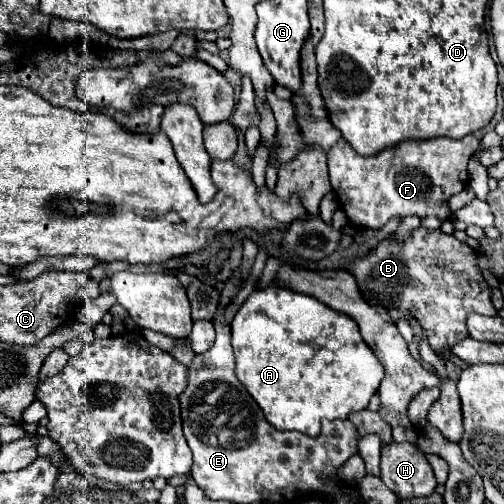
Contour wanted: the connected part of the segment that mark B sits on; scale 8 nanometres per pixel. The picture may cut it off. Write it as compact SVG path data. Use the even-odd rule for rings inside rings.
M420 226L404 240L392 234L366 256L350 260L344 268L356 276L360 294L384 320L396 324L404 316L416 318L434 352L442 352L468 336L466 316L470 312L498 314L472 248L440 230L430 232Z

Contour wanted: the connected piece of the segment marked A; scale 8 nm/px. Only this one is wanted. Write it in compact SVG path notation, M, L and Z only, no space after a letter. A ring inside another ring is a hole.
M268 286L264 290L254 290L246 298L232 320L232 348L238 380L246 386L276 430L296 430L318 436L322 420L344 420L350 412L364 410L384 378L380 360L376 360L376 354L360 340L360 330L350 316L288 288Z

